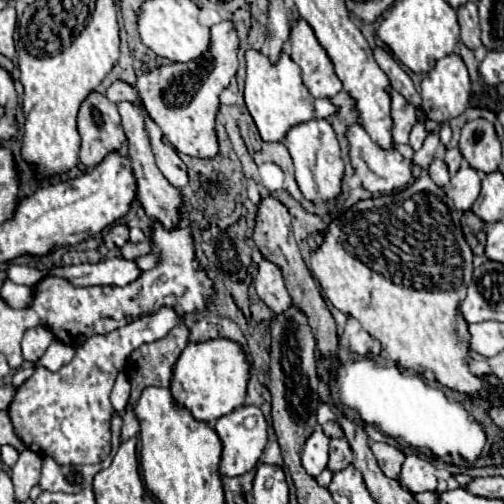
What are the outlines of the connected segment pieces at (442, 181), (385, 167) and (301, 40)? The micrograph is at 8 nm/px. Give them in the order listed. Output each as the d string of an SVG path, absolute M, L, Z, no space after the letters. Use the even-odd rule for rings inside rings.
M439 157L433 159L433 163L429 165L429 175L431 175L433 183L439 187L445 187L449 183L449 171L445 169L445 163Z
M359 125L349 127L347 137L349 137L349 147L351 147L351 163L353 163L353 169L361 177L363 187L369 193L391 193L391 191L397 191L397 189L405 189L407 187L407 183L411 181L413 163L409 159L405 159L395 147L381 149L367 135L367 131L363 127L359 127Z
M299 19L291 31L291 59L301 67L303 85L317 97L333 97L343 87L333 71L333 63L319 45L307 21Z

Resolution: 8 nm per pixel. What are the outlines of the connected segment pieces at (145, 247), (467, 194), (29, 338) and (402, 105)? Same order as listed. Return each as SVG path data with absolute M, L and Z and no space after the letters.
M127 241L123 247L121 247L121 253L125 259L137 259L141 255L147 255L151 251L151 243L149 241L141 241L141 243L131 243Z
M467 163L461 165L461 169L455 173L455 177L445 189L445 193L449 193L449 199L453 199L457 211L469 211L473 201L477 201L479 191L481 191L481 177Z
M37 327L37 329L29 329L23 337L23 359L25 361L31 361L35 363L43 353L45 349L49 347L49 343L53 341L53 333L47 329L47 327Z
M389 85L389 97L391 97L391 117L393 117L393 143L395 145L405 145L409 143L409 131L415 123L415 107L401 97L391 85Z

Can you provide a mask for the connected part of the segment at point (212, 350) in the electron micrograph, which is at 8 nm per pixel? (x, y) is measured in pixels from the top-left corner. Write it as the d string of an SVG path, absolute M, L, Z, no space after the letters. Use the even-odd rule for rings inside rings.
M219 337L203 343L189 343L181 353L171 381L171 393L179 407L187 407L195 419L213 423L245 403L251 365L237 341Z

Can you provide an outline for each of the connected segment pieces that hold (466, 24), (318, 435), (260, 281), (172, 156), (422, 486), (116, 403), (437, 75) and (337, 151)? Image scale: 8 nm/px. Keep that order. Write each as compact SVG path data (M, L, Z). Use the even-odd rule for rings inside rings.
M465 3L457 9L457 19L461 25L461 41L469 49L477 49L481 45L479 39L479 19L477 19L477 3Z
M321 429L313 431L301 453L303 467L311 477L317 477L327 467L327 451L329 451L329 437Z
M265 259L259 263L255 287L257 287L257 295L267 303L269 309L273 309L273 313L281 315L281 313L285 313L285 309L289 309L291 297L285 289L281 271L273 263L269 263Z
M147 117L147 133L149 133L149 139L151 139L151 147L153 147L153 153L155 153L157 167L161 169L163 177L173 187L185 187L189 183L187 165L181 161L181 157L177 155L177 151L171 145L161 141L161 131L149 117Z
M409 455L403 463L399 483L411 493L435 491L437 489L437 469L429 461L417 455Z
M119 373L117 381L115 381L115 387L111 391L113 409L115 411L123 411L125 405L127 405L127 399L129 399L129 379L127 379L125 373Z
M451 53L447 57L439 59L433 71L423 75L423 81L421 81L423 105L421 105L421 109L423 109L427 119L443 123L443 121L449 121L449 119L461 115L466 110L469 106L471 93L472 84L469 81L469 73L467 73L467 67L465 67L463 59L457 53Z
M311 119L307 123L295 125L287 137L285 147L291 153L291 159L295 163L295 179L305 195L315 205L321 205L329 199L337 199L341 195L341 183L345 177L345 165L341 159L341 147L335 137L333 127L323 119Z

